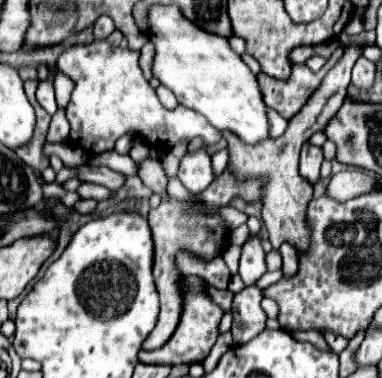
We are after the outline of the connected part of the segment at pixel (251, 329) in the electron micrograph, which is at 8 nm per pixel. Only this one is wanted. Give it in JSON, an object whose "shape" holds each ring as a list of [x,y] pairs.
{"shape":[[[246,286],[242,292],[234,296],[234,322],[232,322],[232,336],[234,344],[246,344],[248,340],[256,338],[266,328],[266,312],[260,306],[262,292],[256,286]]]}

